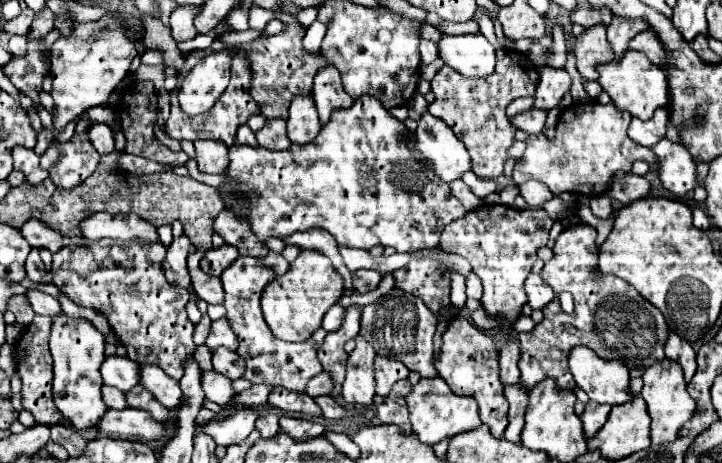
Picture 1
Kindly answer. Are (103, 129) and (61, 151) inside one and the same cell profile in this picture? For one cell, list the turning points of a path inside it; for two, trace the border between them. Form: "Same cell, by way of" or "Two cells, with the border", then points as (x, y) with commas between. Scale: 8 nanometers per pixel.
Two cells, with the border (86, 131), (88, 139), (91, 141), (91, 144), (93, 144), (95, 150), (100, 155)

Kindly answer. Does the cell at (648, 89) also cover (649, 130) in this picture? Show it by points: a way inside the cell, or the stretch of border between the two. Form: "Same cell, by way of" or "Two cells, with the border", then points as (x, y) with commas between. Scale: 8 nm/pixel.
Two cells, with the border (632, 117), (644, 121), (650, 120), (654, 116), (654, 113), (658, 111), (658, 109), (666, 108)

